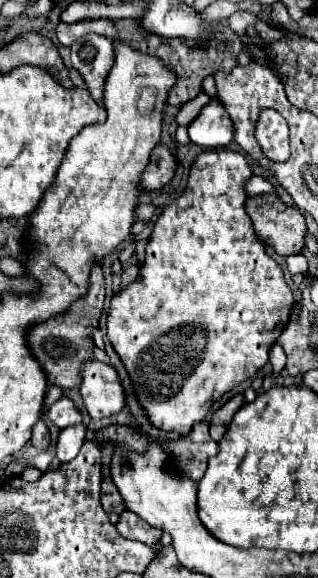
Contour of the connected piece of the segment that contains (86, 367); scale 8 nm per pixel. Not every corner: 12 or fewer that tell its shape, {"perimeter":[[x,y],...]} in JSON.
{"perimeter":[[80,366],[80,394],[94,420],[122,410],[124,390],[112,366]]}

